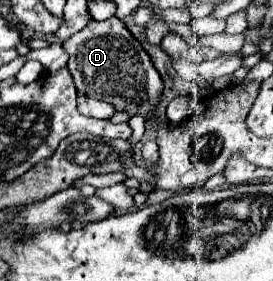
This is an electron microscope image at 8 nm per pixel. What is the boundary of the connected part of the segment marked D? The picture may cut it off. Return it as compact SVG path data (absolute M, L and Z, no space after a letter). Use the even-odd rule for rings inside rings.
M118 17L88 23L82 31L78 31L78 35L72 35L68 41L64 41L62 47L70 55L68 69L80 93L98 101L106 101L114 105L116 111L126 111L130 117L142 115L148 125L162 125L156 119L156 107L160 103L164 83L148 53Z

